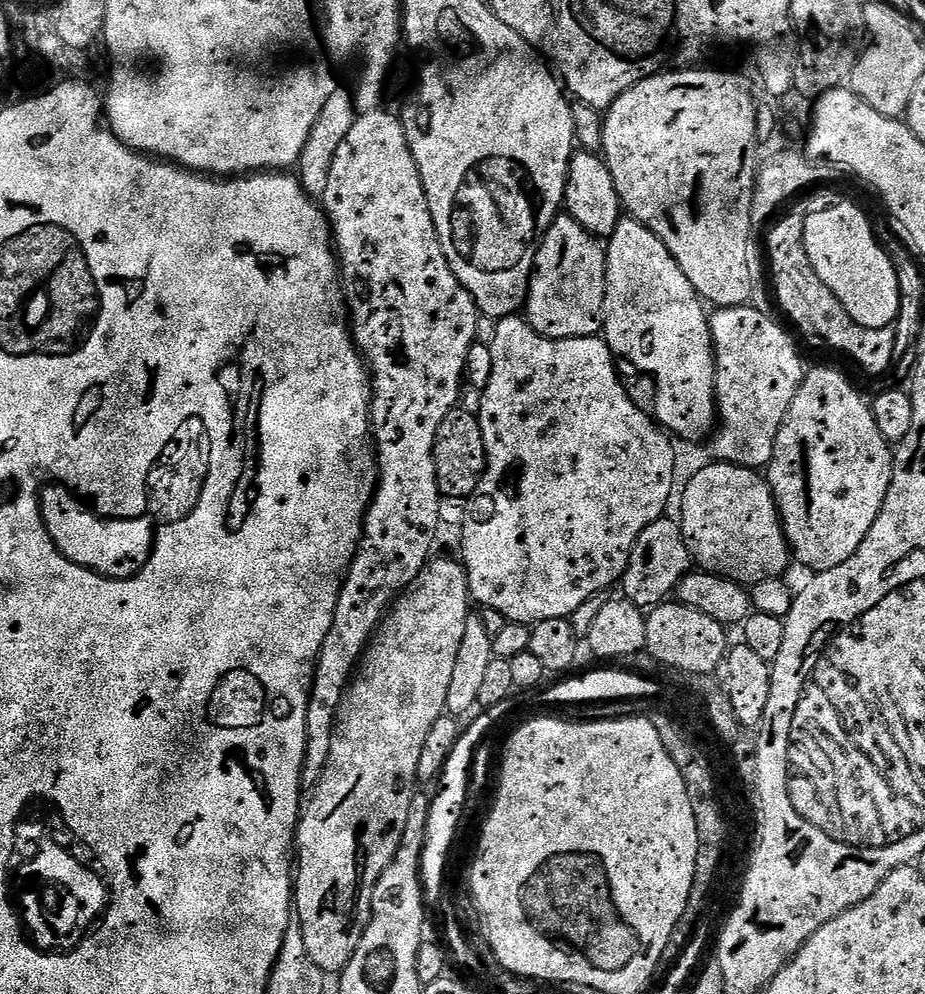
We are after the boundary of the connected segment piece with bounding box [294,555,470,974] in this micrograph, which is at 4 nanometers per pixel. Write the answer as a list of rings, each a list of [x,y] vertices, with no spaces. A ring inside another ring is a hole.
[[[437,555],[429,559],[414,578],[411,586],[405,588],[396,597],[391,608],[380,622],[364,655],[360,657],[359,665],[344,693],[340,709],[336,715],[336,729],[330,738],[330,758],[326,758],[326,766],[320,775],[320,781],[311,789],[312,797],[307,797],[300,814],[300,823],[296,826],[294,841],[294,916],[300,920],[302,934],[306,942],[306,951],[325,974],[340,972],[349,967],[354,958],[354,950],[358,950],[358,942],[362,942],[362,934],[372,917],[372,899],[378,878],[392,864],[394,854],[399,850],[402,834],[406,830],[406,818],[409,813],[411,798],[418,792],[416,771],[418,758],[422,758],[422,746],[426,746],[426,734],[438,722],[438,718],[446,712],[446,694],[450,691],[450,677],[454,674],[454,661],[458,658],[458,646],[462,642],[462,634],[466,634],[468,617],[470,615],[470,593],[468,576],[464,572],[463,563],[459,559],[447,560]]]

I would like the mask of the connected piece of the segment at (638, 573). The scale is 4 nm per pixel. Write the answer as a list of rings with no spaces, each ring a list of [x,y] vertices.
[[[661,518],[650,522],[632,547],[628,565],[622,577],[623,599],[637,604],[642,610],[651,610],[663,604],[675,591],[676,584],[693,567],[694,561],[682,538],[682,530],[675,519]]]

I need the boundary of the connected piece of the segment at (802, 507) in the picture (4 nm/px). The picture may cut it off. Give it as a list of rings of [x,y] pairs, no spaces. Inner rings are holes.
[[[809,367],[804,373],[804,380],[800,388],[794,394],[794,402],[790,402],[790,410],[778,430],[776,445],[772,451],[772,461],[766,469],[766,479],[768,487],[772,490],[772,496],[776,500],[776,508],[780,511],[780,522],[784,525],[784,536],[788,540],[788,546],[793,557],[796,556],[805,564],[812,568],[813,573],[825,572],[850,558],[862,546],[870,526],[874,526],[874,518],[882,510],[882,502],[890,490],[892,481],[892,462],[894,459],[893,449],[886,438],[882,438],[882,430],[874,422],[874,414],[867,399],[860,397],[860,392],[839,372],[836,368],[812,368]]]

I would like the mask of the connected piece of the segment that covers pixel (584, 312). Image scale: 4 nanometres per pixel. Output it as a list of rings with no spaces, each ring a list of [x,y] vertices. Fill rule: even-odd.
[[[561,214],[544,229],[534,252],[534,267],[526,284],[526,319],[532,329],[552,340],[594,336],[602,328],[604,254],[601,241],[574,218]]]

